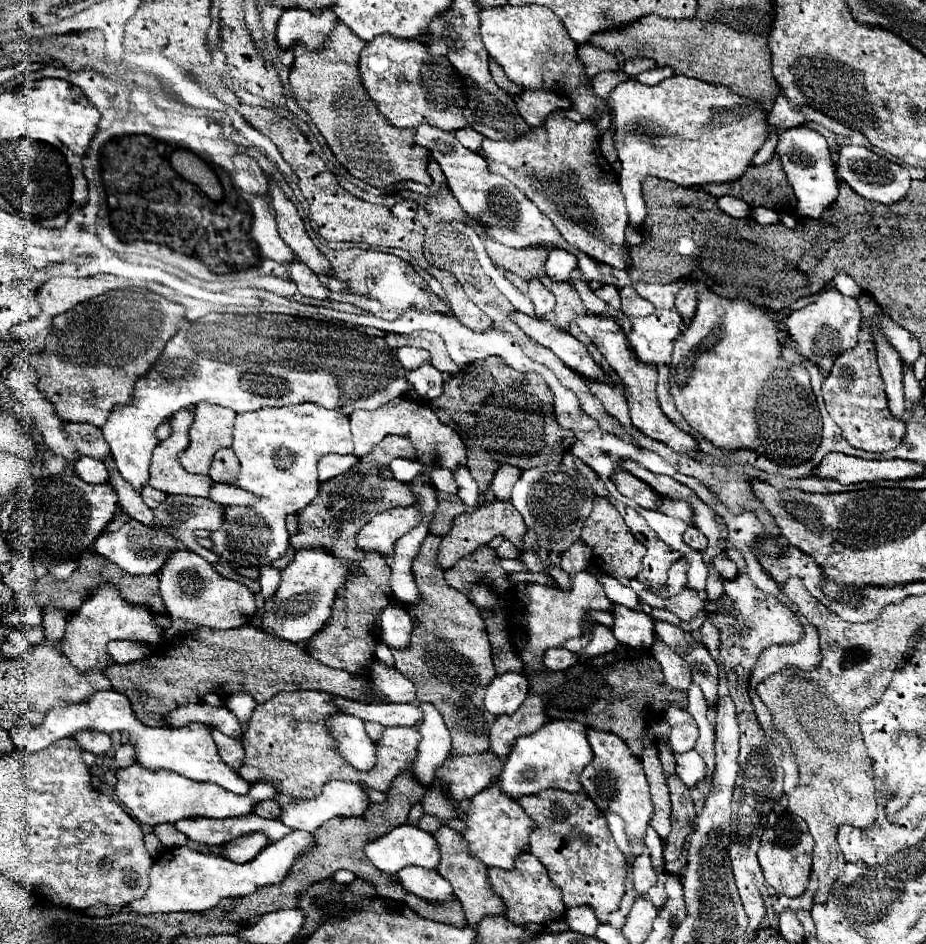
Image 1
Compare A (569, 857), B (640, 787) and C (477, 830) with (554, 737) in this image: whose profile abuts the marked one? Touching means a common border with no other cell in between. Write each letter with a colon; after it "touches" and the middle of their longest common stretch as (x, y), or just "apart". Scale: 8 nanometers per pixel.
A: touches (550, 788)
B: touches (586, 764)
C: touches (503, 791)

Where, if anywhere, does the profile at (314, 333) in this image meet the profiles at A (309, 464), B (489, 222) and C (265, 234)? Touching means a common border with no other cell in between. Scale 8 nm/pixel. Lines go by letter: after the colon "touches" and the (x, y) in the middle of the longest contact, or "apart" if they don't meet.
A: touches (297, 404)
B: apart
C: apart

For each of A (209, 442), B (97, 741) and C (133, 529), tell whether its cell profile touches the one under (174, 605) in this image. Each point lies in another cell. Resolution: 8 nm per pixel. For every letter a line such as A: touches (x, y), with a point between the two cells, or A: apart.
A: apart
B: apart
C: touches (167, 561)

